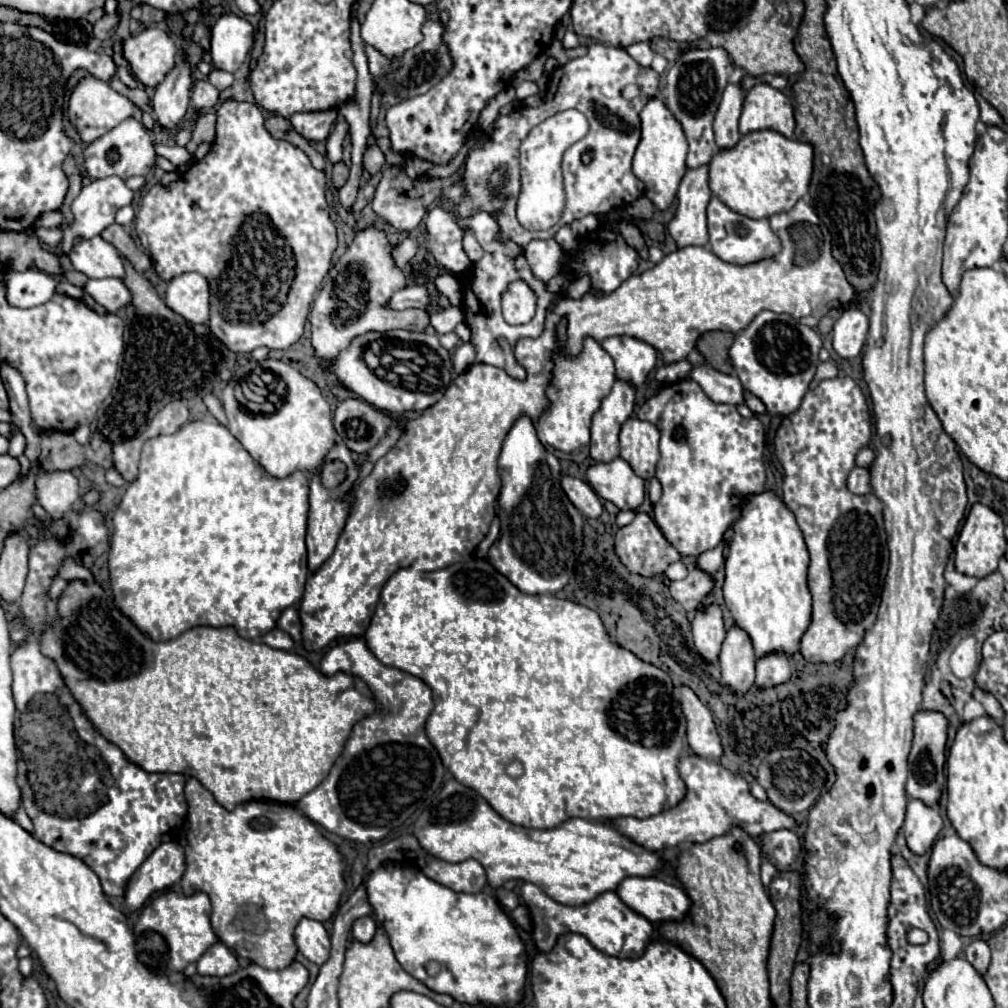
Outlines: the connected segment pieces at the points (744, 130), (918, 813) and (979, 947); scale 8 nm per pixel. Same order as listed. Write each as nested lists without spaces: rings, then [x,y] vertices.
[[[758,83],[744,99],[744,109],[740,117],[740,133],[748,135],[752,131],[772,129],[784,137],[794,137],[794,111],[782,91]]]
[[[910,799],[908,811],[906,811],[906,821],[904,821],[902,829],[904,829],[904,835],[906,835],[908,847],[914,853],[922,855],[922,853],[930,851],[936,837],[940,835],[942,817],[934,807],[926,805],[924,801]]]
[[[974,939],[974,941],[966,947],[964,957],[972,963],[972,967],[974,967],[980,975],[984,975],[986,969],[988,969],[988,965],[990,965],[990,947],[988,947],[988,943],[986,943],[984,939]]]

